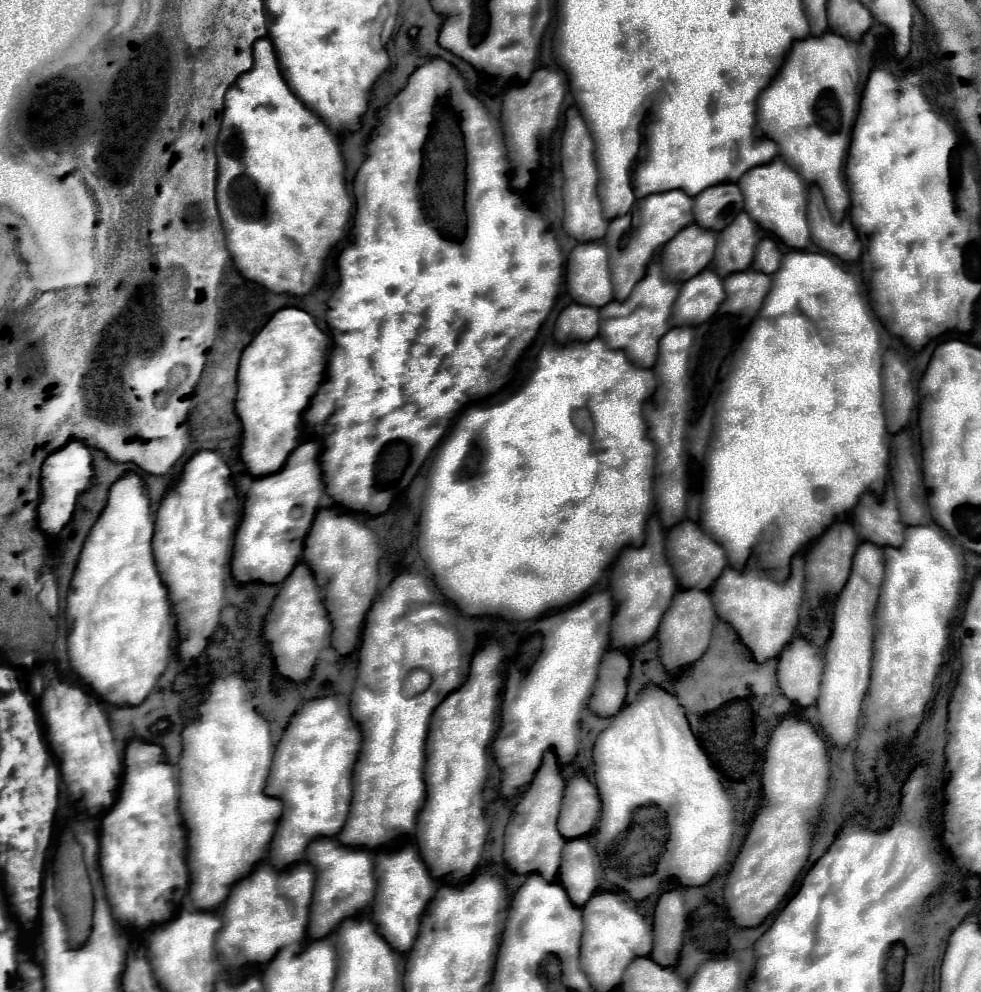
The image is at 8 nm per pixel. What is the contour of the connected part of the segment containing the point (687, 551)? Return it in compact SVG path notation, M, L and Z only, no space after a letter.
M680 521L674 527L668 529L666 537L666 553L670 555L670 565L678 577L678 583L682 589L710 589L712 583L718 579L722 569L726 567L726 555L724 549L708 539L704 531L694 523L694 521Z

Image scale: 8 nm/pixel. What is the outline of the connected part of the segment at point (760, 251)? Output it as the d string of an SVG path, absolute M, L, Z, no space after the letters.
M764 237L764 239L758 243L758 249L756 249L756 257L754 257L752 269L764 271L764 273L770 275L770 273L776 271L778 263L780 263L780 249L778 249L776 239Z

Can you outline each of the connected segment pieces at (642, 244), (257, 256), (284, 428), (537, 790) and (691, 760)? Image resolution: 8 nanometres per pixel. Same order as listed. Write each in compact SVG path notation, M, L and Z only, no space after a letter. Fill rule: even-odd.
M672 189L672 191L664 191L664 193L654 193L648 195L644 199L638 201L638 209L640 209L640 225L636 231L630 229L630 215L622 215L610 221L608 231L604 235L604 243L610 249L610 271L612 271L612 285L614 285L614 299L616 301L624 301L632 287L644 277L646 273L646 265L652 261L652 257L656 253L660 253L660 249L666 245L668 239L672 239L672 235L676 235L680 229L684 229L688 223L692 223L692 197L686 195L682 189ZM628 235L630 243L626 247L618 247L618 241Z
M258 39L254 43L254 65L250 71L242 73L232 87L228 87L224 95L224 113L222 113L222 127L220 127L220 137L218 137L218 147L216 147L216 157L218 157L218 177L216 177L216 203L218 203L218 213L222 219L222 227L226 233L226 245L232 255L232 261L236 269L250 281L260 283L262 287L270 289L272 293L294 293L294 295L306 295L312 291L312 287L318 283L324 267L324 259L328 251L342 239L344 235L344 225L350 219L352 211L352 201L344 189L344 163L342 155L338 149L338 139L332 135L332 131L324 125L324 121L318 115L312 115L300 99L290 91L286 81L280 75L276 55L272 51L270 39Z
M282 307L242 351L236 413L244 427L240 457L252 475L280 471L284 459L300 443L302 417L325 378L326 354L331 344L330 336L316 325L310 313L298 307Z
M550 749L544 759L540 769L536 771L534 779L530 781L530 785L526 787L526 791L520 795L512 819L506 827L506 835L504 835L504 861L510 865L510 869L514 869L520 875L528 875L532 871L544 875L544 879L552 881L558 873L560 867L560 853L562 847L566 843L566 839L560 835L556 821L558 821L558 813L560 813L560 805L562 805L562 797L564 797L564 777L560 771L560 763L556 753Z
M648 685L642 691L642 697L614 715L610 727L598 735L594 765L602 799L596 847L612 885L640 901L660 891L672 877L682 885L704 885L720 873L730 851L734 825L739 825L737 819L741 819L741 814L732 807L730 797L720 783L720 773L698 745L684 709L674 695L656 685Z

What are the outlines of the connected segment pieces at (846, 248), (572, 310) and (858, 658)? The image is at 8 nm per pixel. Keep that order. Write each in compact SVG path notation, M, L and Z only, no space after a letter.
M816 185L808 187L808 225L812 227L812 241L820 249L840 257L842 261L854 261L860 257L862 243L854 225L848 217L840 223L832 221L824 197Z
M572 303L558 315L556 329L554 329L554 339L558 339L558 343L566 343L570 339L588 341L588 339L596 337L598 332L598 309L596 307L588 307L588 305Z
M862 541L854 553L850 577L834 601L832 631L826 643L826 665L824 665L820 697L816 705L820 713L822 731L838 747L846 747L856 737L856 723L858 723L862 699L870 681L872 615L876 609L880 585L882 585L882 575L884 575L882 547L870 541Z

